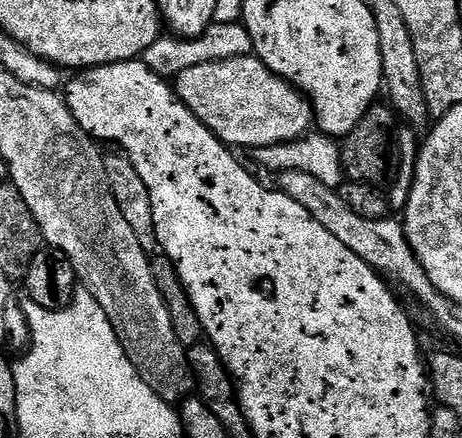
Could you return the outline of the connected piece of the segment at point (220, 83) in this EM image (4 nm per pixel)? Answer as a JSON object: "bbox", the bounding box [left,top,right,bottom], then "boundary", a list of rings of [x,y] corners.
{"bbox":[172,53,312,149],"boundary":[[[253,53],[223,59],[220,63],[192,65],[192,69],[179,73],[172,86],[179,101],[231,149],[291,143],[293,139],[303,138],[312,127],[307,100],[286,80],[272,74]]]}

